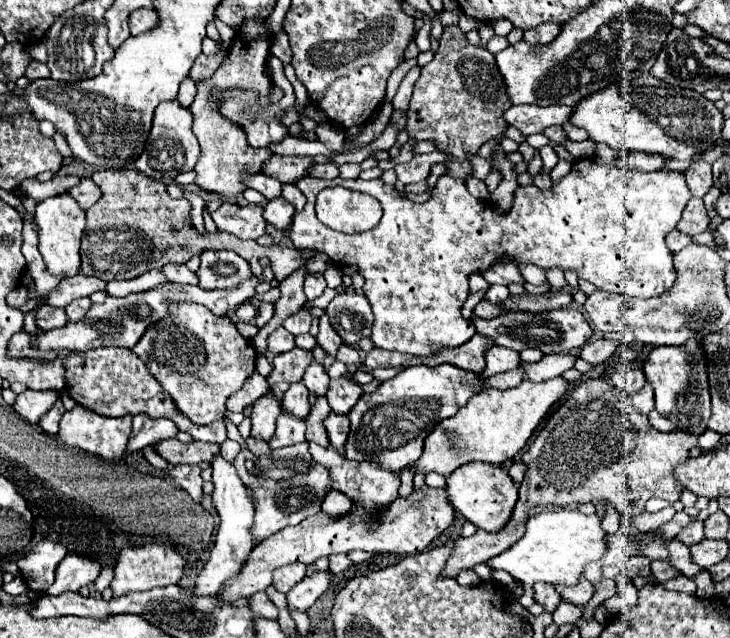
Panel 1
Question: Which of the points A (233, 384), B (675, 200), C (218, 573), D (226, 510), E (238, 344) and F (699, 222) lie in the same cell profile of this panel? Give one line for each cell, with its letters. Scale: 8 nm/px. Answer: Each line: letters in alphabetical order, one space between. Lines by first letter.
A E
B
C D
F

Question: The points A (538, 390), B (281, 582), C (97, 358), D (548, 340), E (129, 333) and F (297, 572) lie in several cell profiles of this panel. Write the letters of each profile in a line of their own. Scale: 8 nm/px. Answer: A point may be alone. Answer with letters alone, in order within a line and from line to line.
A
B F
C
D
E

